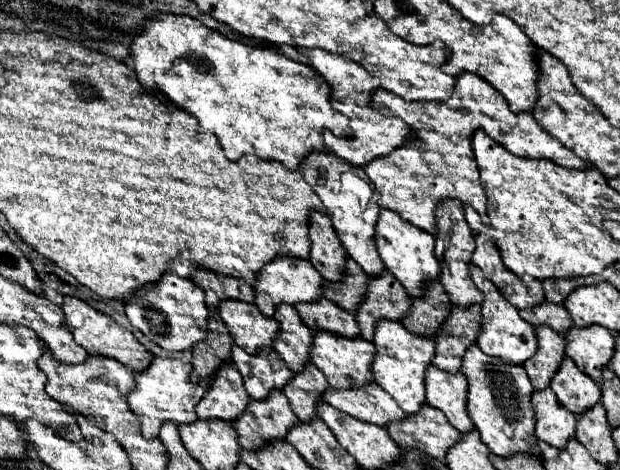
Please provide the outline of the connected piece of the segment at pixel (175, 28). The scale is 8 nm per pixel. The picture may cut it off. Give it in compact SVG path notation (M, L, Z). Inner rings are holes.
M160 16L160 20L150 20L134 38L130 52L140 84L152 90L158 88L184 112L196 116L200 128L212 132L220 140L228 160L238 160L240 156L256 156L264 160L276 160L288 170L298 170L300 162L310 152L326 152L322 138L324 130L336 136L352 136L348 118L338 114L330 104L330 86L310 66L288 60L276 50L256 48L230 40L206 28L194 18Z

